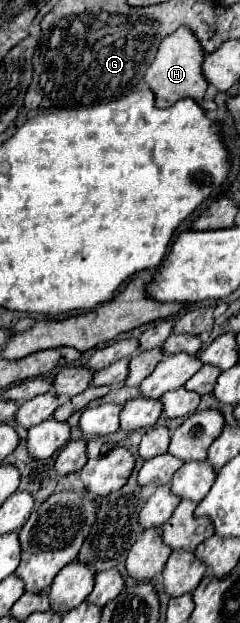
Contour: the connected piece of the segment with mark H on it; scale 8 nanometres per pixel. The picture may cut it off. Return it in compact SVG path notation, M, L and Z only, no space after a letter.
M183 26L183 28L175 30L173 34L169 34L159 44L157 56L155 56L153 64L147 68L145 78L143 78L145 84L155 92L155 104L159 108L167 108L167 106L175 104L179 98L189 96L189 98L195 98L203 110L215 110L215 102L205 98L209 82L203 76L203 60L205 60L205 52L193 30Z

